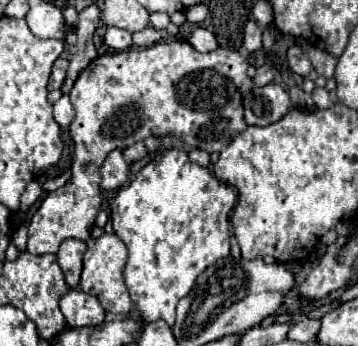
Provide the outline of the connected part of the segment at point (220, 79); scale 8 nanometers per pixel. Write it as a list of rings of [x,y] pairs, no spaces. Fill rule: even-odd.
[[[173,40],[169,44],[153,44],[141,50],[125,50],[115,54],[103,54],[95,58],[75,80],[71,88],[71,104],[75,106],[75,118],[69,126],[75,150],[71,178],[65,186],[47,194],[37,212],[31,216],[27,232],[27,252],[31,254],[55,254],[65,238],[91,240],[91,228],[101,208],[101,166],[111,150],[125,150],[131,144],[145,140],[147,136],[173,134],[193,148],[205,152],[221,152],[235,136],[239,136],[247,124],[243,120],[243,92],[251,90],[253,82],[247,76],[247,58],[229,48],[217,48],[201,54],[185,40]]]

